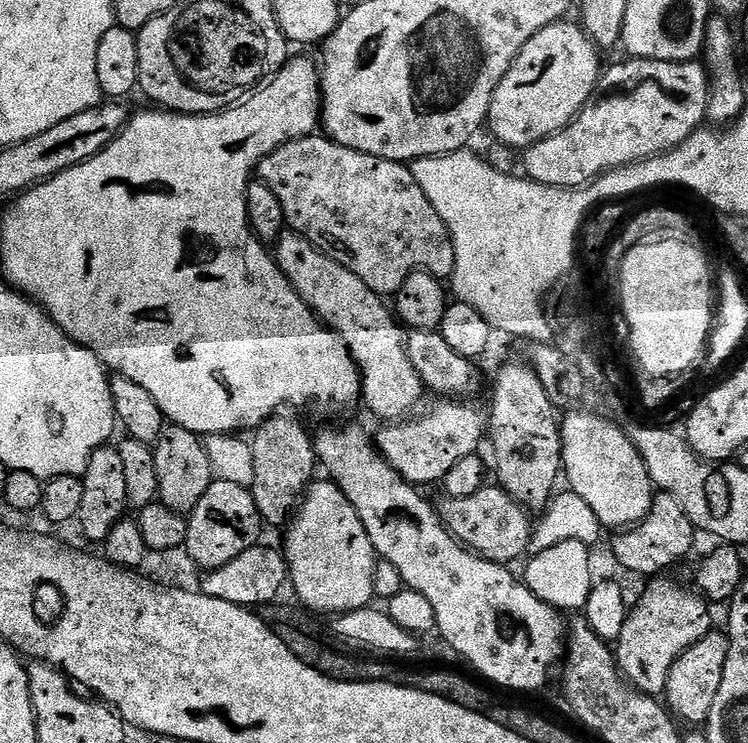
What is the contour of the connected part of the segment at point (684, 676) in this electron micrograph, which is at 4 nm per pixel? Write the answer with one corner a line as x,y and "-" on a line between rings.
713,630
706,638
694,642
670,668
670,678
664,687
666,707
677,721
685,720
688,726
707,725
710,706
718,695
718,686
722,686
722,670
728,657
728,637
723,631

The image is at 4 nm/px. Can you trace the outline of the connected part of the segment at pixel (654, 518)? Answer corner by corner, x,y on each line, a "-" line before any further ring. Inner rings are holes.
657,491
652,497
652,510
648,517
641,524
633,524
631,528
613,536
616,537
612,540
612,552
626,571
633,572
636,576
644,576
643,578
656,578
691,554
698,530
690,522
690,518
686,518
686,510
678,506
675,498

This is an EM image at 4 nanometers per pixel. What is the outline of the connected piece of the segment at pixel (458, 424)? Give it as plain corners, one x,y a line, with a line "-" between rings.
440,398
413,420
401,419
389,423
378,435
380,452
407,482
417,486
439,485
450,469
461,458
477,455
480,439
486,436
486,416
472,402
461,402
451,398

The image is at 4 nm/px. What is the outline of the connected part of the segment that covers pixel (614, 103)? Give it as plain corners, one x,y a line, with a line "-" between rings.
624,58
621,64
612,64
603,69
602,72
603,87
608,87
608,92
601,91
599,95
588,101
584,109
562,129
561,132
555,132
552,136
542,138
538,143
530,145
522,152
522,172
527,179
534,183
545,184
548,188
582,188
586,184
604,175
605,172
612,172
616,168
624,168
627,164
637,164
639,160
649,160
652,156
660,156
663,152
673,152
686,138
690,138
695,132
701,131
708,114
708,73
700,62
689,62
686,64
675,64
674,62
658,62
657,60
638,60
635,58

